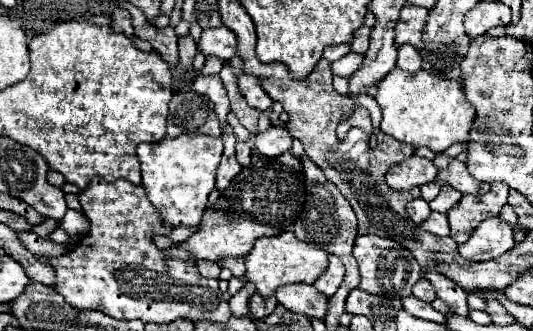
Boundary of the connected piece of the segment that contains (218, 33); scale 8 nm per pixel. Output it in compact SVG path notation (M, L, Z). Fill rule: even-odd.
M225 26L203 30L199 50L203 54L213 54L221 60L231 60L233 56L237 56L237 36Z

